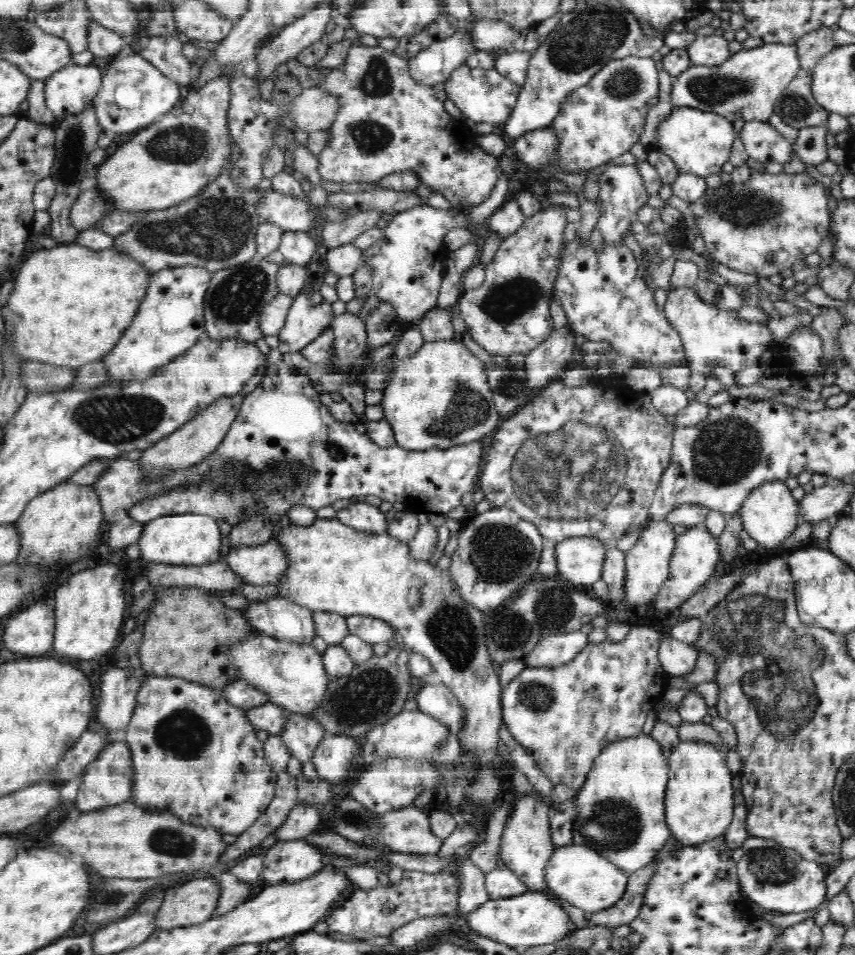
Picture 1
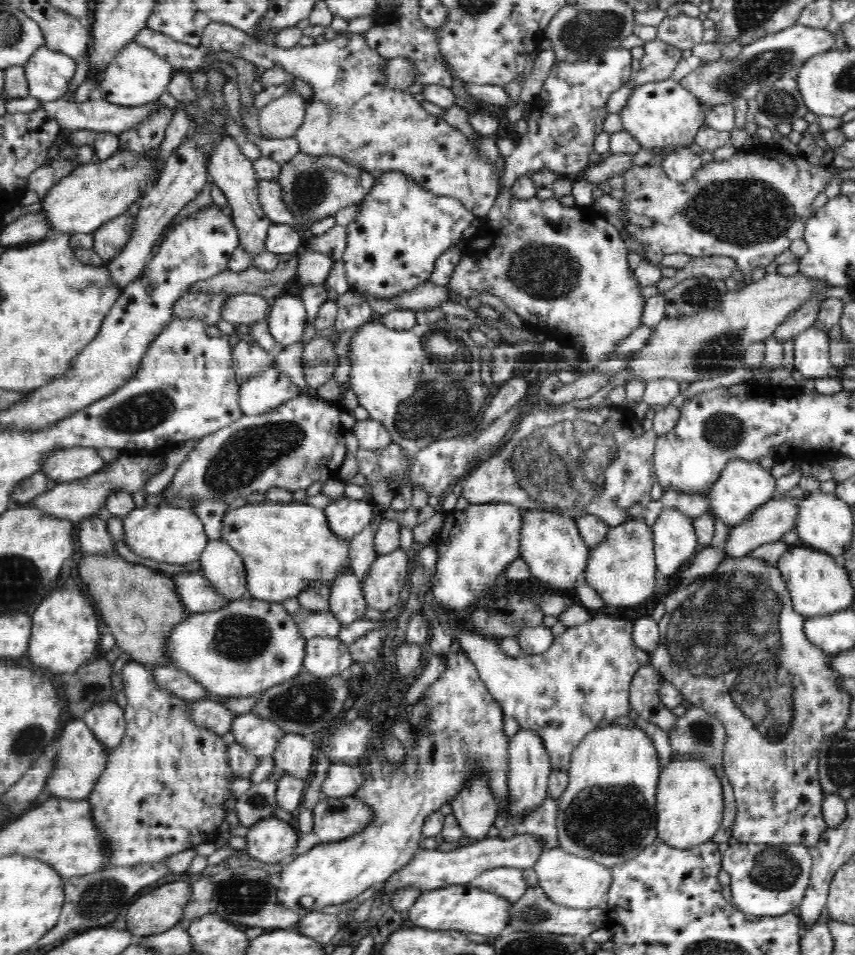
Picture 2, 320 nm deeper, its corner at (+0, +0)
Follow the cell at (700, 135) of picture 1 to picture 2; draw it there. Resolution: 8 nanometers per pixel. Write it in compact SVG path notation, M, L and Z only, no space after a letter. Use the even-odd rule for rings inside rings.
M673 77L635 86L619 112L623 130L640 142L644 149L673 146L674 151L695 143L696 133L706 125L706 114L708 111L702 111L698 98Z

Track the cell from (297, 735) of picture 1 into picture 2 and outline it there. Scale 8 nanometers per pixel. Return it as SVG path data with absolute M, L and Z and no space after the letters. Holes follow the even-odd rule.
M255 713L236 715L230 726L235 742L254 756L268 756L276 750L280 738L286 733L273 721L264 720Z

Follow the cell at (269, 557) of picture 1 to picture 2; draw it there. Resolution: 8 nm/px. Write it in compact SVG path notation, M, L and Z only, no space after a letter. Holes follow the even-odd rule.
M209 539L199 558L201 573L228 600L244 597L247 571L244 558L225 539Z

